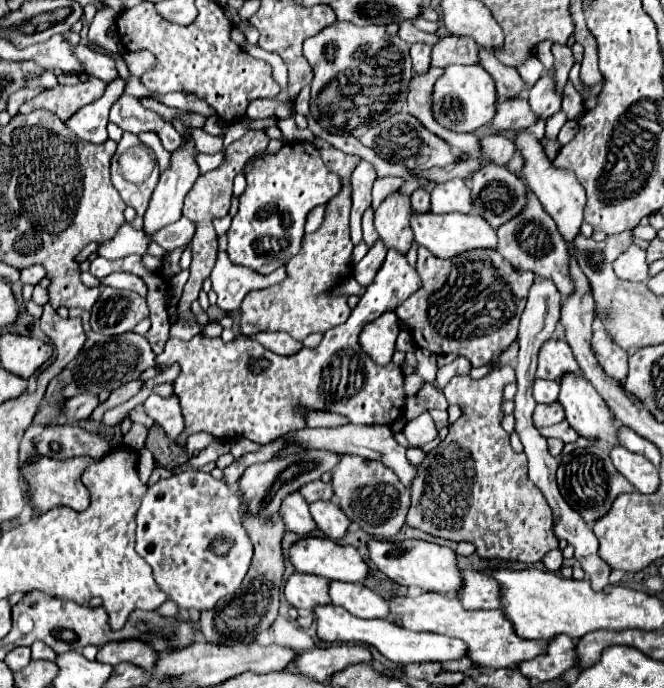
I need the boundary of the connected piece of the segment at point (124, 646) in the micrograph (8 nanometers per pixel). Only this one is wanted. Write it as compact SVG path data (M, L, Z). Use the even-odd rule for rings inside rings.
M120 640L120 642L108 642L106 646L102 646L98 650L96 660L104 662L104 664L120 664L120 662L130 662L136 664L140 668L152 670L158 662L158 652L152 648L150 642L142 642L142 640Z

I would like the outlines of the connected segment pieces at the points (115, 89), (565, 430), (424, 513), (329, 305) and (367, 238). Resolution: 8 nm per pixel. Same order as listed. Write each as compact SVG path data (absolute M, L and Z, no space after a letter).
M118 76L112 82L108 82L102 98L98 98L96 102L80 108L76 114L72 114L66 120L66 126L82 140L88 142L104 142L108 140L108 132L106 132L106 124L108 124L108 110L112 106L112 102L116 102L116 98L120 98L124 90L124 80Z
M566 420L558 422L556 426L550 426L550 428L540 430L540 434L544 438L560 438L562 442L576 442L576 438L578 438L578 434L572 430L572 426L568 426Z
M512 366L490 372L488 376L474 380L470 376L454 376L444 388L448 404L456 404L462 410L462 416L450 426L448 436L438 444L434 454L428 454L420 464L420 474L412 482L412 506L406 518L408 526L420 528L432 536L448 540L470 540L476 544L476 550L482 558L504 558L520 560L526 564L540 562L544 554L552 548L558 548L558 538L552 532L552 512L544 496L526 474L524 454L516 454L510 446L510 436L502 428L502 390L508 382L516 382Z
M319 141L317 149L330 171L340 176L342 190L328 202L322 226L316 232L306 234L302 240L300 252L292 260L288 260L288 264L286 264L288 280L282 282L282 302L268 302L268 290L252 292L244 298L244 302L240 306L240 312L242 312L240 332L244 336L254 336L258 332L284 330L292 338L304 340L312 332L324 334L326 330L346 322L352 312L350 306L346 304L348 298L330 294L330 290L336 286L336 282L344 280L352 272L350 254L352 254L354 244L350 242L350 232L348 232L348 214L350 214L350 206L352 206L352 186L348 184L348 180L356 168L356 164L362 162L362 158L344 154L342 150L330 146L327 142Z
M370 208L370 210L364 212L364 218L362 218L362 236L364 236L364 242L366 242L368 248L372 248L374 242L378 240L372 220L374 220L374 212L372 212L372 208Z

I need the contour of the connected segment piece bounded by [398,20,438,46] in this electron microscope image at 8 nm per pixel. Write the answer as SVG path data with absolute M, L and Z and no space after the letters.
M406 20L406 22L400 22L398 38L404 40L404 42L408 42L408 44L414 44L414 42L426 42L426 44L430 44L430 46L438 40L434 34L426 34L426 32L416 30L408 20Z

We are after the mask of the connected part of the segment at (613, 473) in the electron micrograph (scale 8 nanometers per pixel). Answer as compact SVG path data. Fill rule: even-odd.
M590 446L590 448L574 448L570 454L562 456L562 462L556 472L558 488L564 500L586 520L594 522L596 518L604 516L610 510L614 498L622 492L632 492L634 486L614 468L608 450Z

